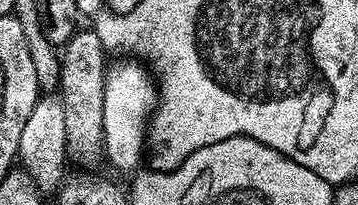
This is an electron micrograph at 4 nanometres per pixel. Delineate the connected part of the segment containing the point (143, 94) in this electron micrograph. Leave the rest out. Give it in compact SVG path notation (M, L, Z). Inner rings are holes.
M127 61L123 67L112 66L103 89L105 119L103 121L103 153L106 162L119 171L134 172L145 159L145 140L151 113L157 102L157 84L148 68L139 61Z

